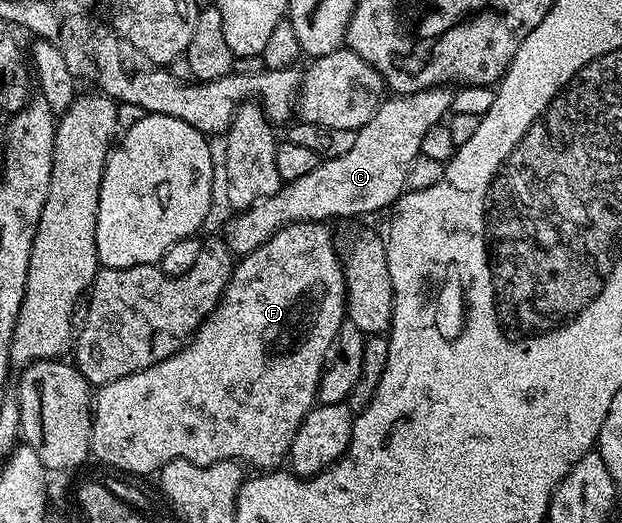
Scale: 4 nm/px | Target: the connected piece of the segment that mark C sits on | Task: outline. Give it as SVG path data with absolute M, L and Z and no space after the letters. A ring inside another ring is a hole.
M442 87L440 89L424 89L423 91L415 91L414 93L402 93L400 95L393 95L388 98L384 103L375 111L375 115L368 121L362 128L357 130L357 138L355 139L355 147L351 147L351 151L345 152L338 157L326 157L316 167L315 171L311 171L311 175L302 175L300 179L294 181L287 181L282 184L281 190L275 195L271 195L267 199L263 199L259 203L252 205L250 209L243 209L232 214L233 218L225 225L223 236L227 247L238 258L247 256L251 251L255 251L263 243L267 243L267 239L271 239L271 235L275 235L284 225L291 225L294 221L320 221L322 223L328 222L328 217L361 217L364 213L377 213L380 209L388 210L390 206L396 202L397 198L402 193L406 192L407 186L405 180L407 173L411 169L411 163L417 156L421 155L421 140L423 135L427 135L427 131L432 125L440 125L446 120L447 114L453 108L453 94L454 90L449 87Z

